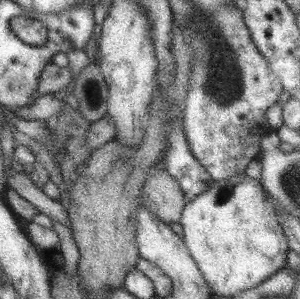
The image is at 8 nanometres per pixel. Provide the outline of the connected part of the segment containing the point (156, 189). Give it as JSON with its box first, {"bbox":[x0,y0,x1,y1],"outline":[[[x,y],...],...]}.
{"bbox":[143,168,187,224],"outline":[[[155,168],[144,182],[143,204],[166,224],[181,222],[187,200],[180,183],[164,168]]]}

